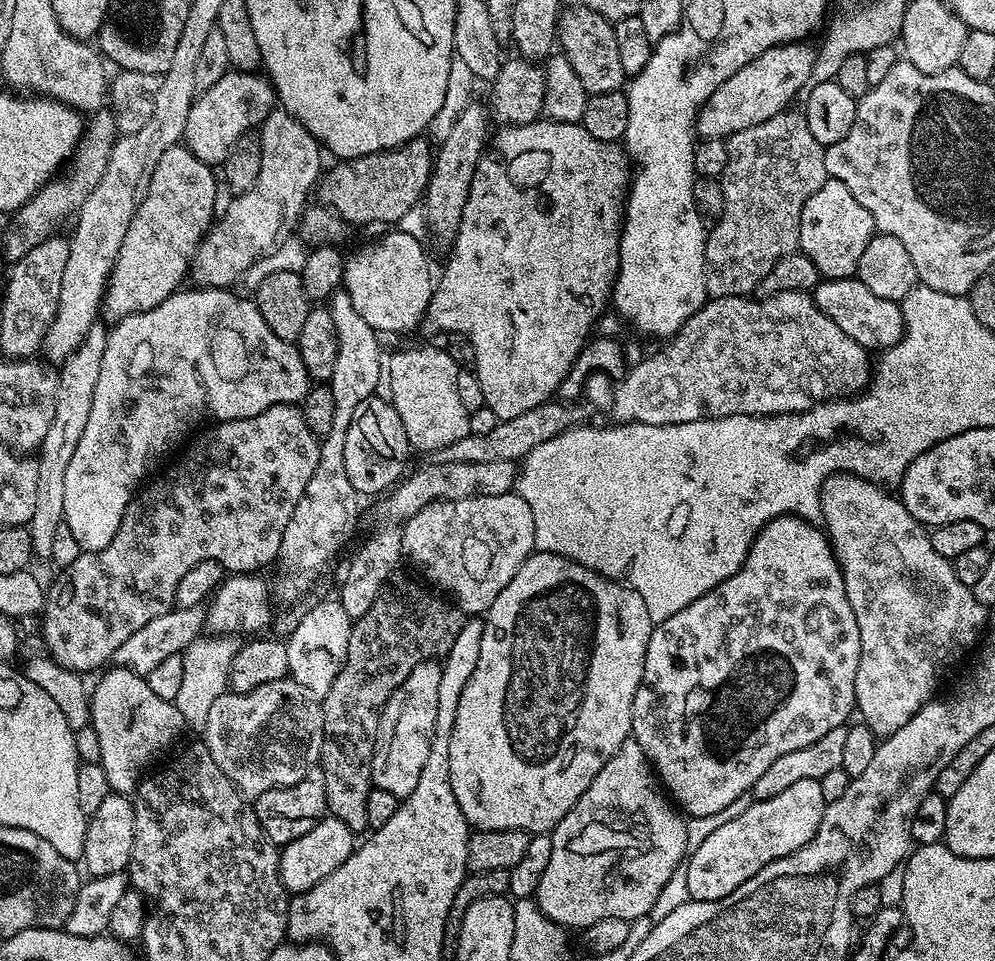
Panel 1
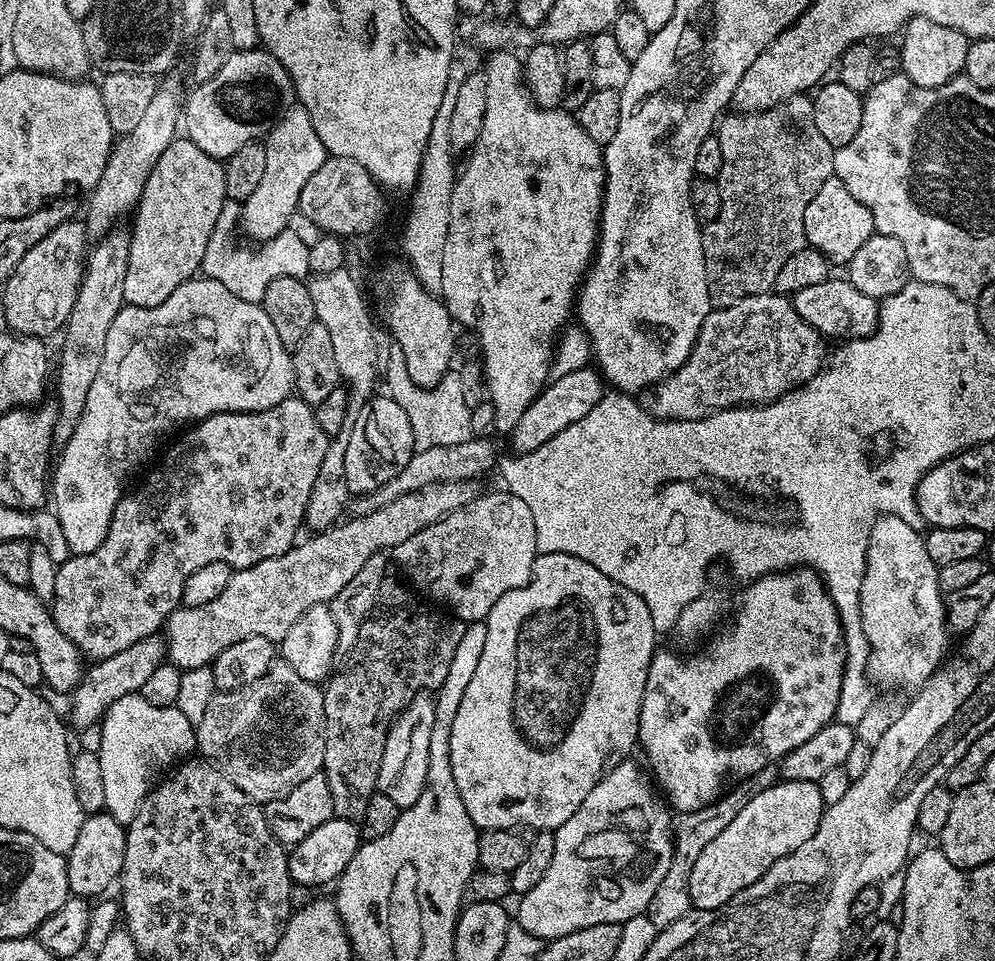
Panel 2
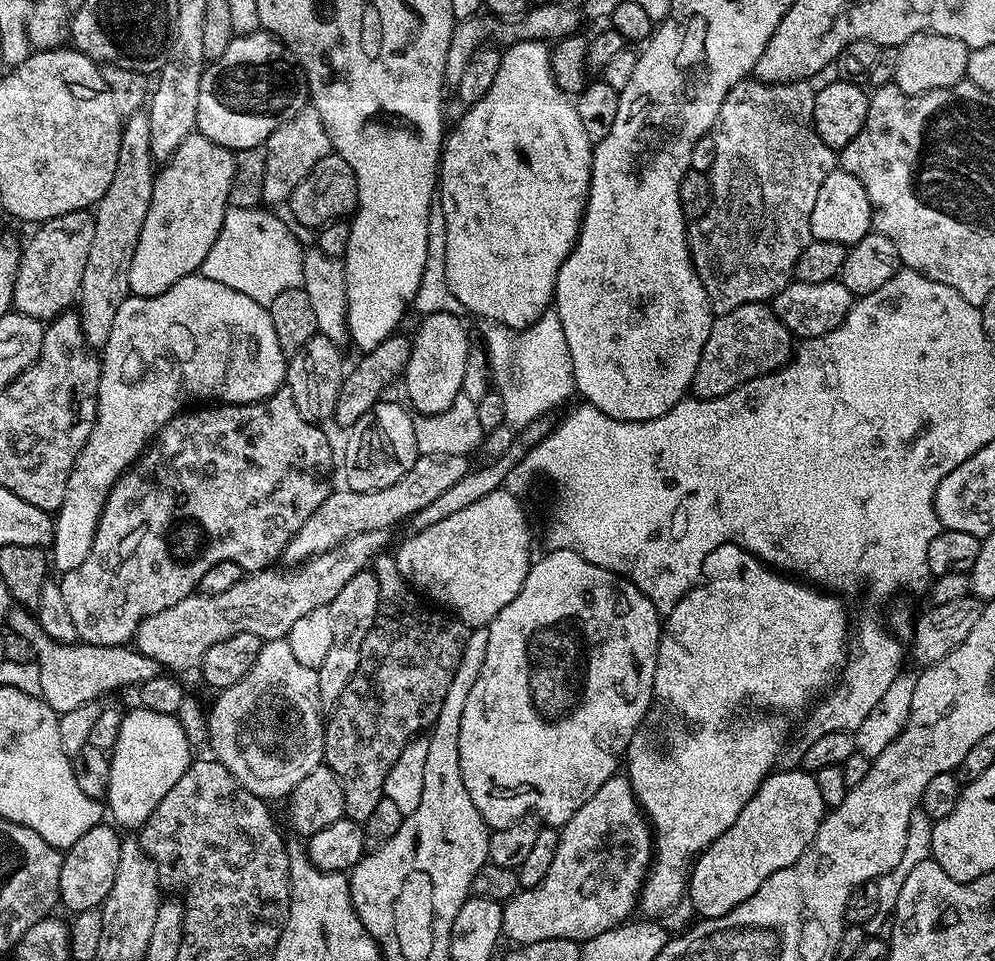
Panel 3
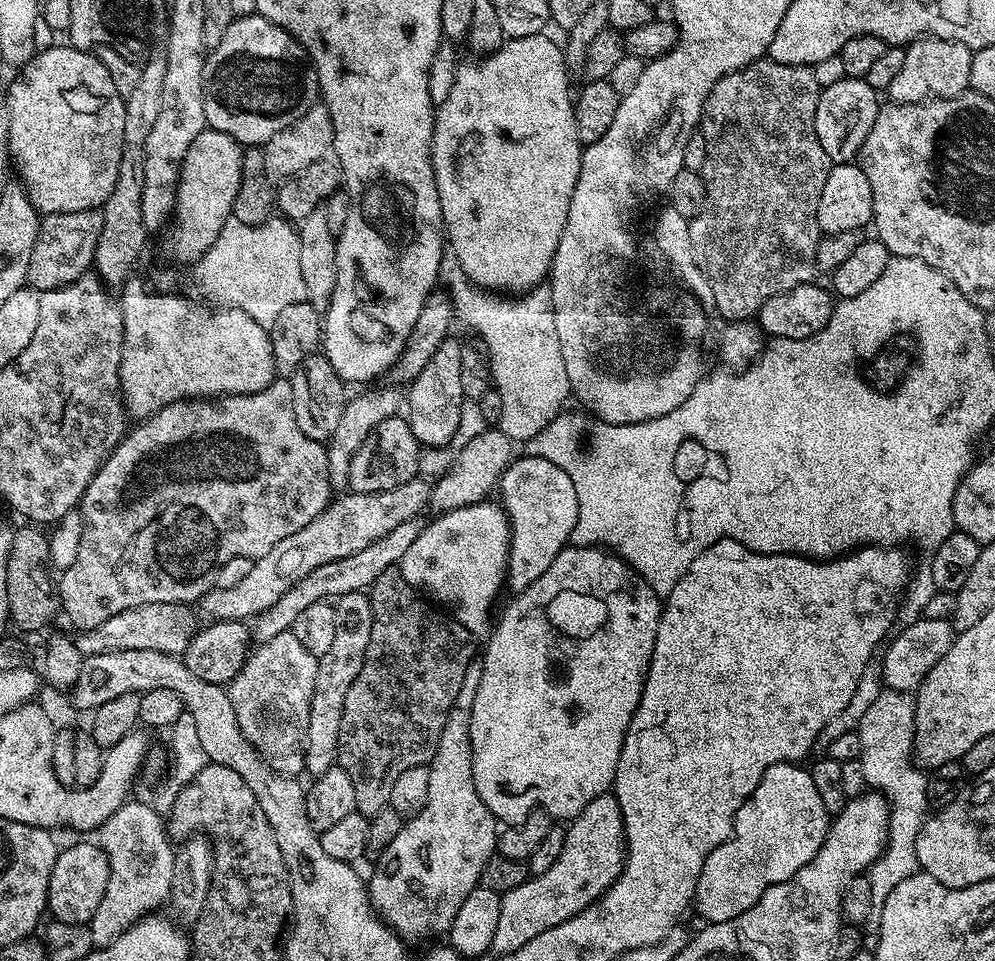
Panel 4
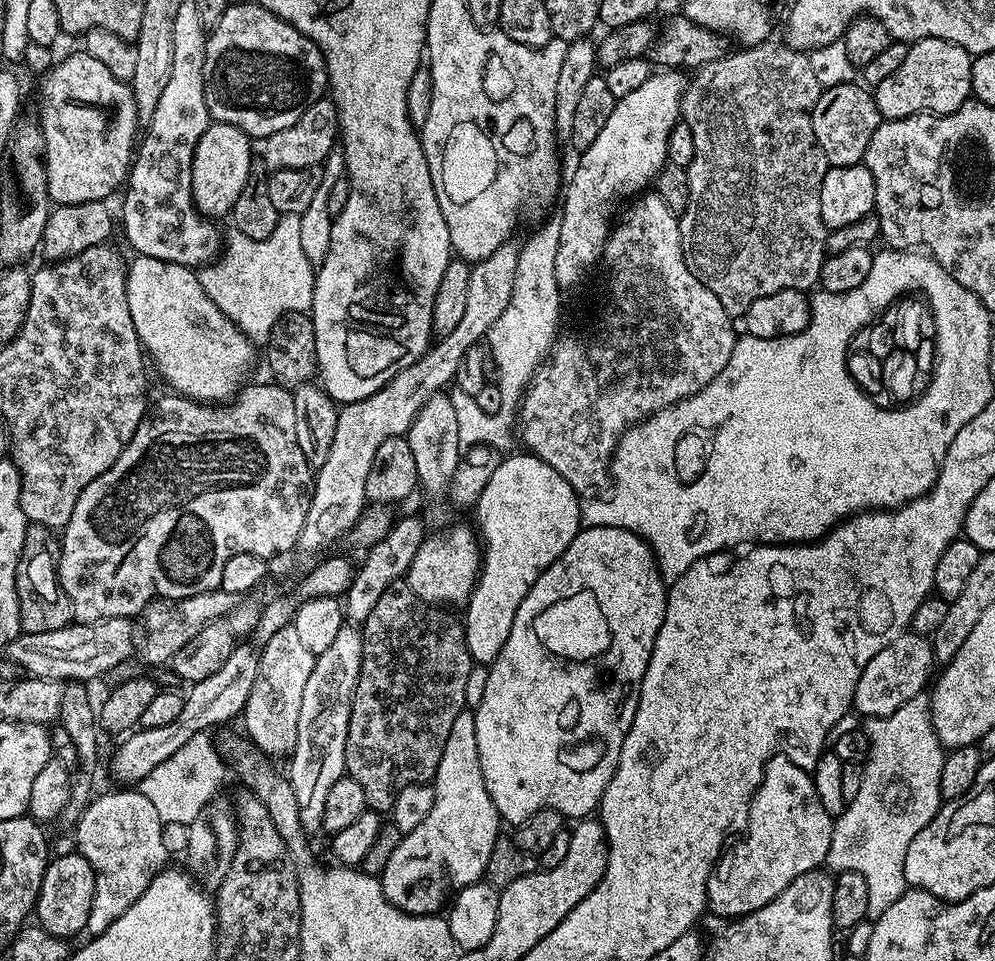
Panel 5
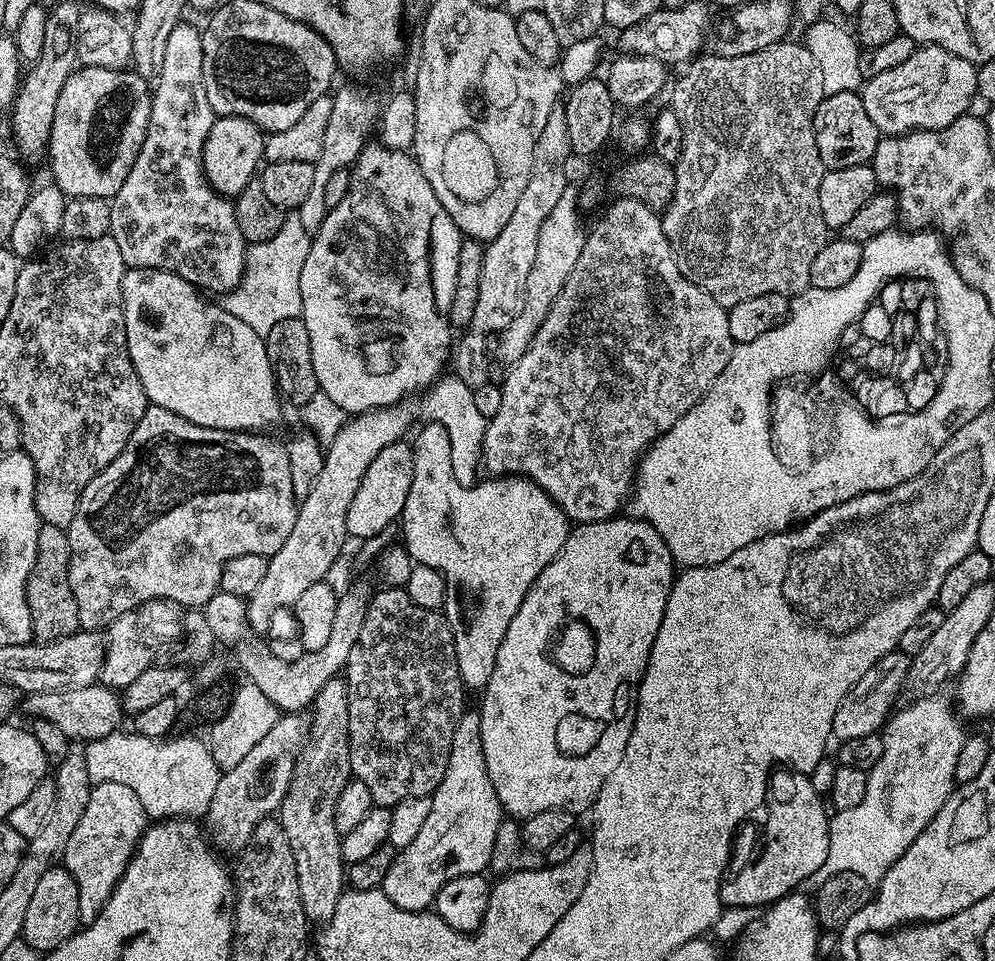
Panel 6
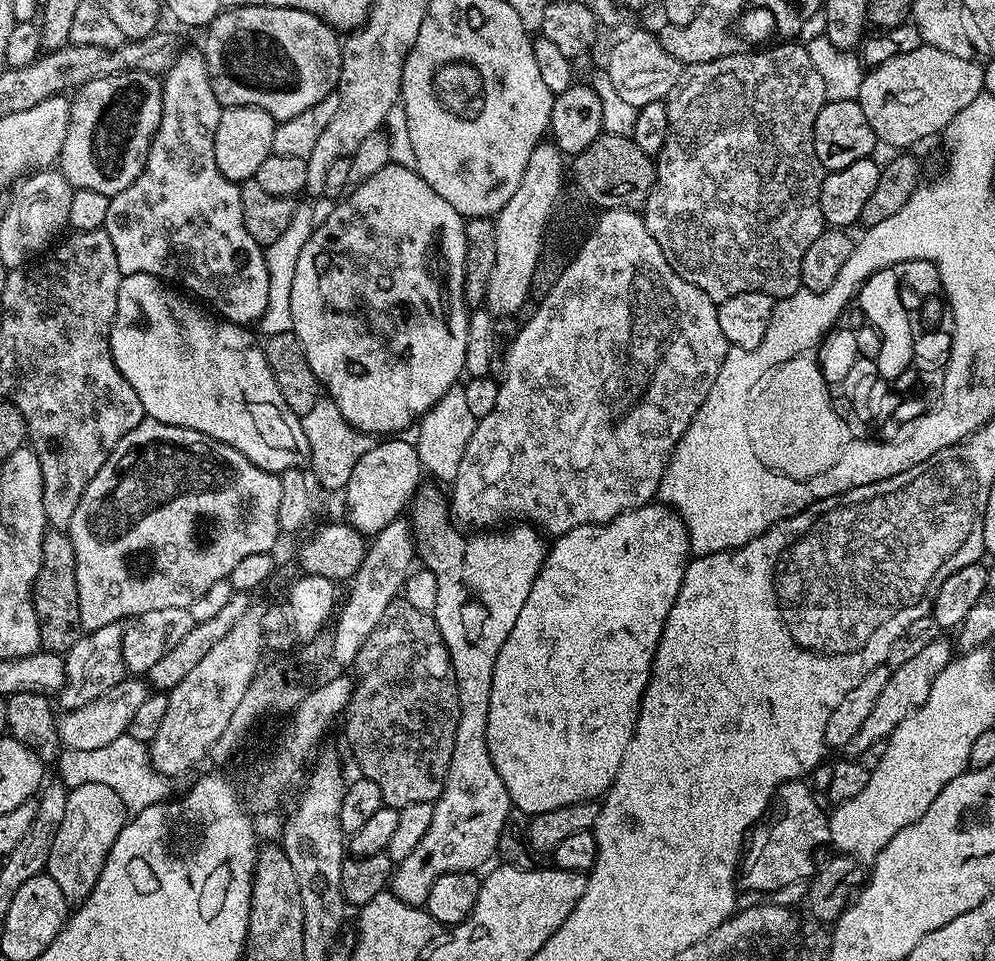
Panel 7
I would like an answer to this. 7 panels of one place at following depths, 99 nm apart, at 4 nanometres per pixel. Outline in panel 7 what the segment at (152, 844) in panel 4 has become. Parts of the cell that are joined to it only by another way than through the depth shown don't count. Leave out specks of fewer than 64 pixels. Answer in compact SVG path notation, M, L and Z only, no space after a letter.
M80 785L68 793L64 821L54 834L54 846L50 846L50 858L46 875L58 882L69 905L79 906L94 890L98 874L102 874L110 846L118 838L126 823L126 809L121 798L102 785Z

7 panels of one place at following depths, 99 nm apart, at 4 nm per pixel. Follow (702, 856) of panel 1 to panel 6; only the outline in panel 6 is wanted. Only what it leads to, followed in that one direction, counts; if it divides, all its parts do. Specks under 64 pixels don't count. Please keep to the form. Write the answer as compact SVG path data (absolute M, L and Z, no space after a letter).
M787 766L777 767L775 771L773 771L772 775L768 777L768 795L766 797L766 809L768 808L768 825L766 825L764 828L764 837L761 838L760 845L758 845L757 848L754 849L753 852L750 853L749 856L746 857L745 860L741 862L741 864L739 864L738 862L739 859L733 858L729 860L728 868L724 871L724 877L720 879L720 903L721 905L724 905L730 908L733 908L734 906L746 906L747 908L760 908L761 906L771 906L775 904L776 901L780 900L782 897L788 895L789 892L797 891L797 889L799 889L801 885L803 885L804 880L806 878L810 878L810 874L814 874L814 870L818 870L818 866L822 866L822 862L826 862L826 850L830 850L830 834L828 833L828 821L830 819L830 812L829 812L829 809L826 807L826 804L825 804L826 809L824 809L824 804L820 800L823 800L821 793L818 793L814 790L814 786L812 785L811 779L809 779L809 777L805 775L805 773L798 772L796 771L796 769L789 768Z

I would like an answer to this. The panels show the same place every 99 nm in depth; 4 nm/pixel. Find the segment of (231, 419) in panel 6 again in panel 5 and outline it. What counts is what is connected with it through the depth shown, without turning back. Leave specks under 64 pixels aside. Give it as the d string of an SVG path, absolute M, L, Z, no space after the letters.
M133 255L131 259L126 268L126 275L128 277L126 282L126 302L130 306L130 318L134 318L134 330L140 339L140 346L144 349L151 367L153 364L160 371L161 378L172 387L169 389L173 393L187 396L189 400L201 402L227 402L231 400L237 392L244 388L246 381L249 379L247 376L251 374L252 363L256 360L257 345L249 340L247 334L210 300L206 290L202 288L202 284L199 282L197 273L193 269L182 266L178 262L162 262L162 258L146 258L145 256Z

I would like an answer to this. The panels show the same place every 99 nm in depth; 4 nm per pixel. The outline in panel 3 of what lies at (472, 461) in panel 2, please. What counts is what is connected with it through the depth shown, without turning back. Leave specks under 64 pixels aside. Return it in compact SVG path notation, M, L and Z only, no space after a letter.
M421 455L414 462L414 466L410 466L410 470L406 470L406 474L398 478L398 482L394 482L394 486L369 492L329 492L326 502L322 502L322 506L318 506L318 510L314 510L314 514L310 514L306 522L302 522L298 534L294 534L294 538L290 538L290 542L284 547L283 563L299 566L314 556L337 548L354 534L370 530L392 530L399 520L407 521L415 512L422 510L422 506L430 506L430 502L434 502L438 494L450 490L450 486L454 486L458 478L469 475L468 461L470 460L467 455Z

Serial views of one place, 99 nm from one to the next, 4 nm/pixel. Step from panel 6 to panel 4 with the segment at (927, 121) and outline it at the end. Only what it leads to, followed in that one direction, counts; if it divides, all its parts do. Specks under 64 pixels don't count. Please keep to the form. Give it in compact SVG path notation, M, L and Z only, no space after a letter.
M921 38L907 45L902 70L890 82L886 96L893 104L917 104L923 100L945 100L969 91L973 49L953 40Z

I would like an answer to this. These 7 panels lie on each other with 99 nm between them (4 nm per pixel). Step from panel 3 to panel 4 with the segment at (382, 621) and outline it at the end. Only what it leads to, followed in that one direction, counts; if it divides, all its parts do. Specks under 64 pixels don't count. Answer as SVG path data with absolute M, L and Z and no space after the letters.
M399 567L387 568L382 570L382 574L378 574L378 578L372 583L370 589L370 599L372 601L370 646L366 646L366 658L362 662L362 670L358 670L358 678L354 678L346 694L346 702L342 706L342 726L338 730L338 746L336 747L336 764L342 770L346 770L350 783L354 785L356 811L369 818L378 814L378 810L389 807L390 790L405 770L410 770L410 766L427 766L432 763L434 754L438 750L438 738L442 738L442 730L449 727L448 715L451 714L452 707L455 706L456 699L459 698L460 691L464 688L464 679L467 678L468 667L472 664L472 643L474 643L474 637L466 630L466 626L452 619L451 615L437 610L421 593L411 588L406 578L402 578Z

